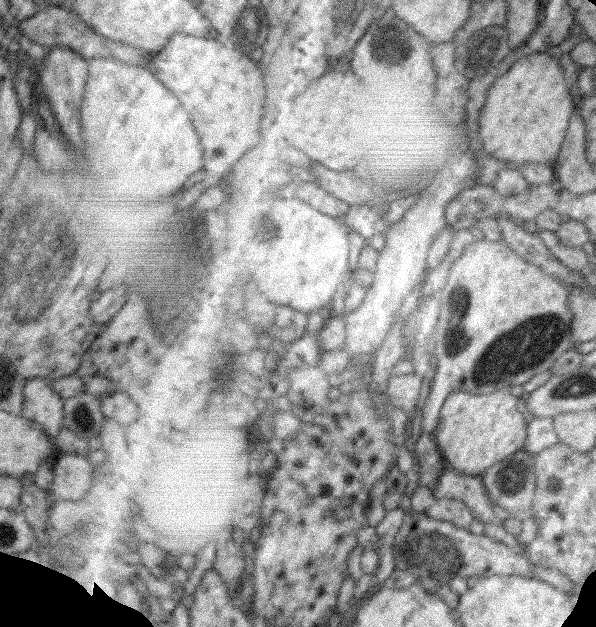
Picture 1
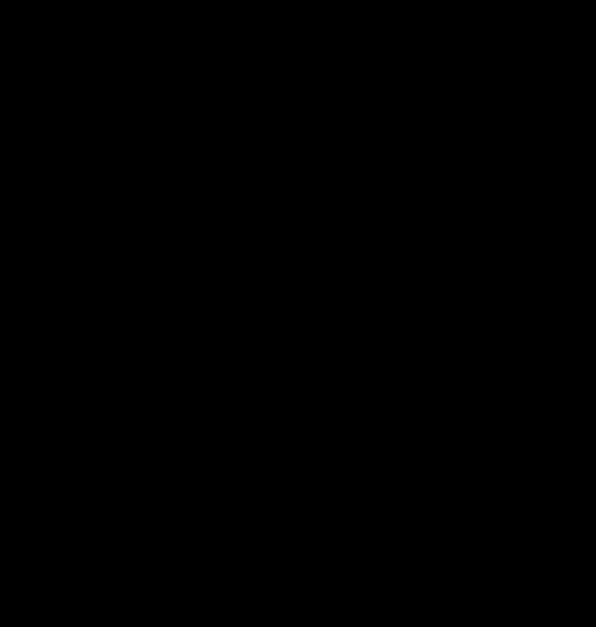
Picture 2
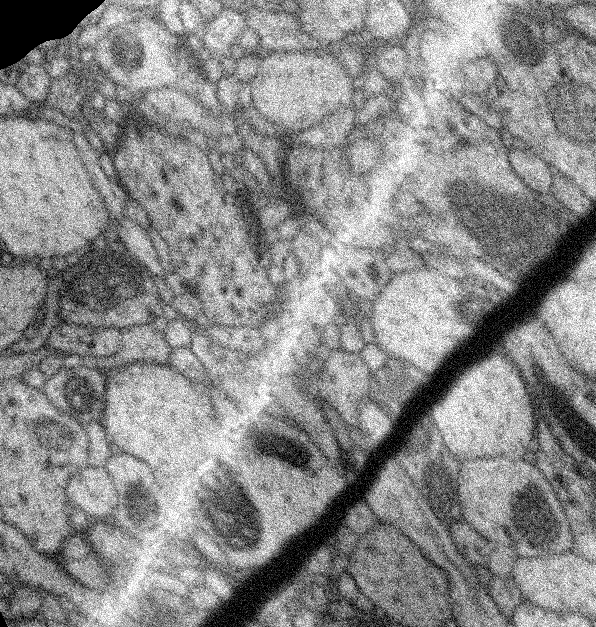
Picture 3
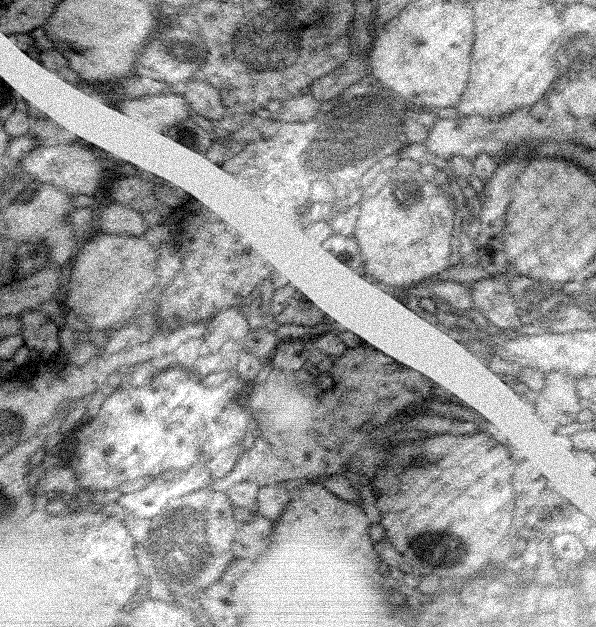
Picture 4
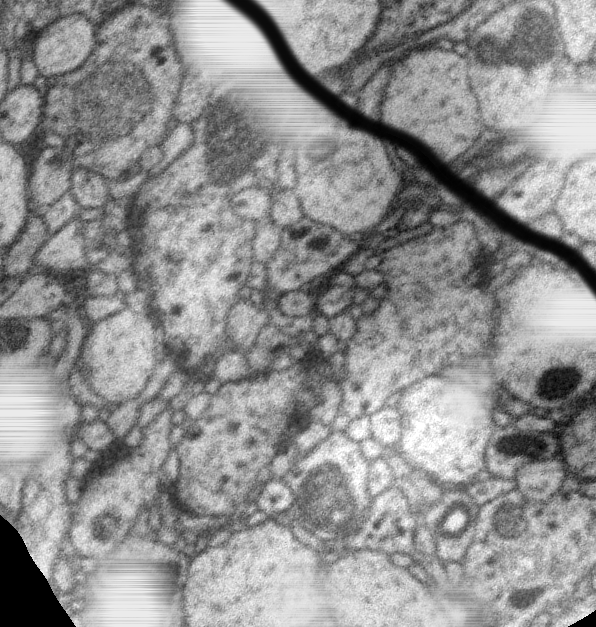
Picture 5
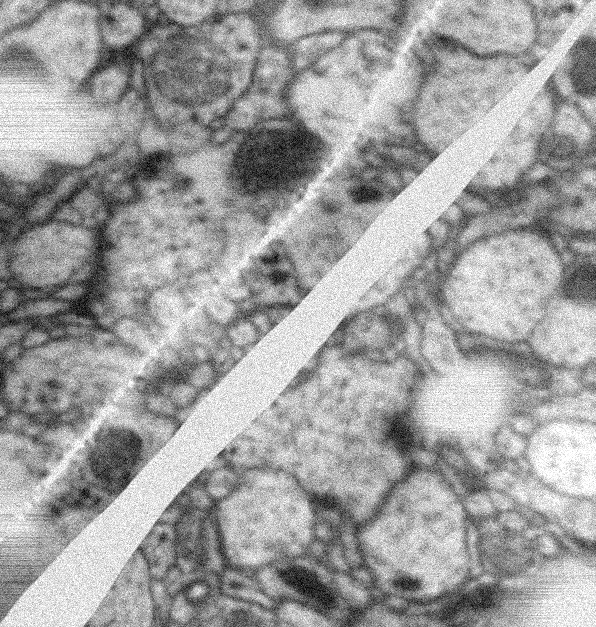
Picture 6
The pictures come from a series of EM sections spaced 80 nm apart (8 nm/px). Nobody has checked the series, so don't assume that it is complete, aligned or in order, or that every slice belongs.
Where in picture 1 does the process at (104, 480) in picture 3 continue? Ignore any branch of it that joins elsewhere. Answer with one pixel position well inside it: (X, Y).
(577, 430)

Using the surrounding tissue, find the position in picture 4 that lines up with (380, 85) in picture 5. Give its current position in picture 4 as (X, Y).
(520, 165)

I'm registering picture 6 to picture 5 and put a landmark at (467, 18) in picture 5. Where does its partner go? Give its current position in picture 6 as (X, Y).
(591, 247)

